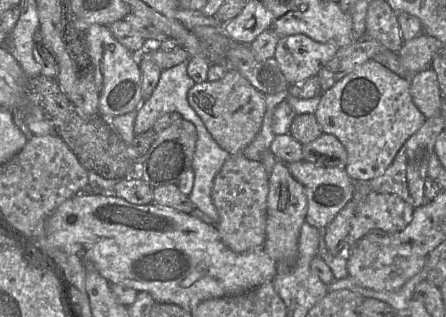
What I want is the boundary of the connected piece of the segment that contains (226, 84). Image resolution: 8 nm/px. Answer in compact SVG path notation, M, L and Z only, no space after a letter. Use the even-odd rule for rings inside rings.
M229 67L217 81L195 83L187 93L189 105L203 121L213 139L229 154L242 153L260 131L266 113L265 96L236 69Z

